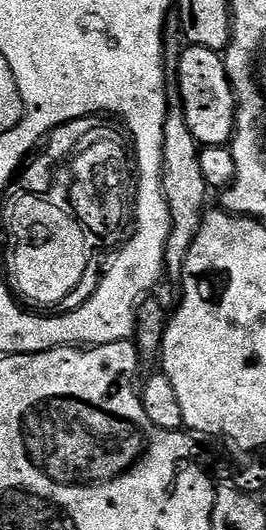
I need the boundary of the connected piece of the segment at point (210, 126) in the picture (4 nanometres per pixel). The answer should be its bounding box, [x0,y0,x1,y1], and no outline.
[175,46,237,147]

